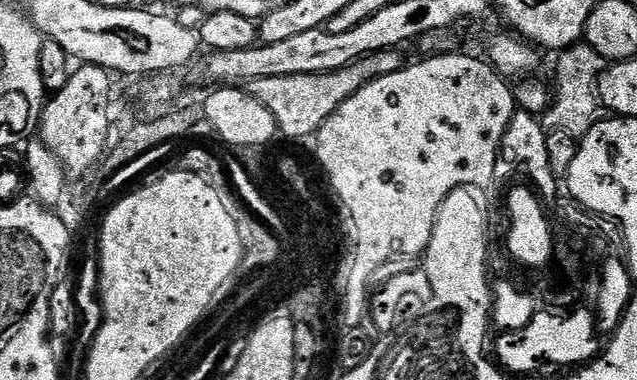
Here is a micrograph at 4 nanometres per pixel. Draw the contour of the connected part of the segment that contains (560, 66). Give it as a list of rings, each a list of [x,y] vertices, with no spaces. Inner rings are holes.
[[[578,42],[570,48],[562,49],[558,56],[555,68],[557,88],[555,84],[553,101],[542,115],[541,125],[546,135],[554,131],[563,132],[580,140],[599,121],[606,119],[607,110],[597,95],[597,83],[609,64],[594,48],[584,42]]]

